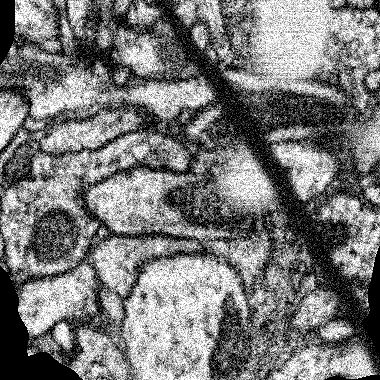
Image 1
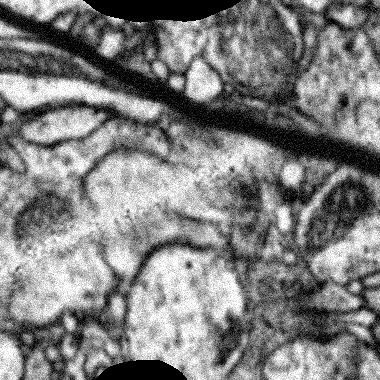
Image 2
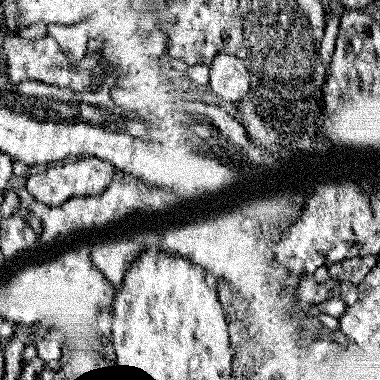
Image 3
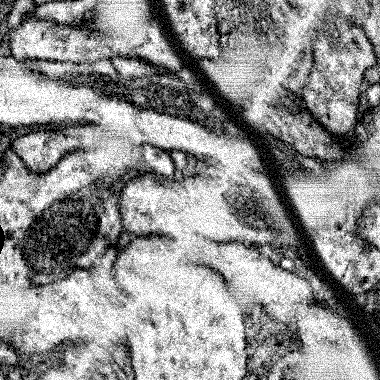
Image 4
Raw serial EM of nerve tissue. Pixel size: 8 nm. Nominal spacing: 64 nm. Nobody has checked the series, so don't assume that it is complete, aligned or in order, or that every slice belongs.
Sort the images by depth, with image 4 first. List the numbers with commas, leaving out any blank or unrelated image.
4, 3, 2, 1

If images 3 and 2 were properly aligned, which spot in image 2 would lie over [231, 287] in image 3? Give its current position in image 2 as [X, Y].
[247, 276]

